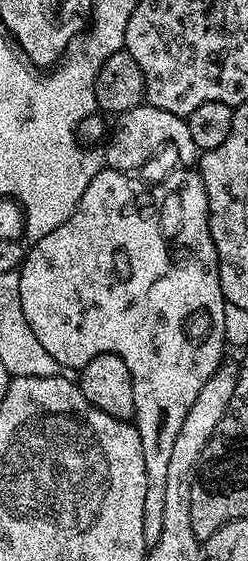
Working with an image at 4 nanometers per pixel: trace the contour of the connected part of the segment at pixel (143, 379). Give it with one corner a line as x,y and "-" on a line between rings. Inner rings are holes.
100,168
97,176
89,180
89,188
85,188
77,208
71,211
69,220
65,220
61,228
53,228
49,236
38,239
32,245
35,247
26,251
18,272
21,284
21,312
25,312
25,320
29,320
29,328
33,328
33,336
41,340
41,348
45,348
45,352
49,352
49,356
53,356
57,364
61,364
68,371
78,372
85,364
89,364
89,360
93,360
93,356
116,354
121,356
121,360
125,360
125,368
129,368
133,376
133,400
135,401
133,424
138,428
141,436
141,448
145,456
145,472
147,473
143,531
148,540
154,540
161,536
161,519
163,519
165,509
165,476
169,473
169,460
173,456
173,443
177,440
177,432
181,432
181,424
185,424
185,416
189,408
193,408
193,402
200,395
201,388
205,388
208,380
225,362
223,341
227,338
229,303
224,298
221,288
219,257
209,228
210,212
207,210
207,193
198,169
175,169
164,182
155,185
144,184
135,178
134,182
133,178
130,173

